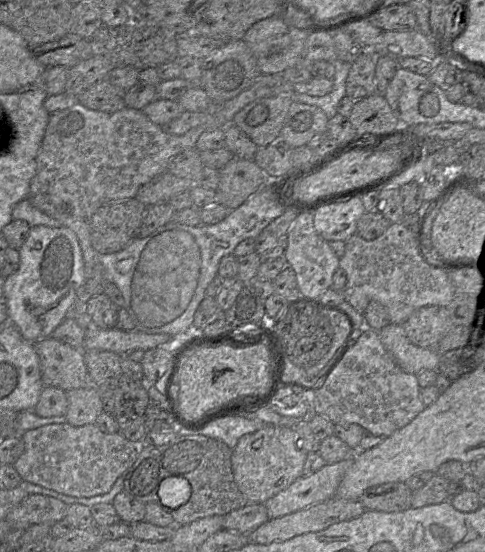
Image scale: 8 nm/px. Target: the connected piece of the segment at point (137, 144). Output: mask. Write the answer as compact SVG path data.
M291 67L276 74L259 74L251 86L227 101L220 112L208 115L208 120L203 125L190 128L180 136L164 132L161 126L150 121L142 110L127 107L114 113L105 113L88 109L77 102L65 110L51 113L37 156L37 169L31 180L27 199L34 207L75 233L86 266L92 265L98 262L98 255L101 255L93 249L90 239L92 216L99 207L109 202L134 198L140 187L167 171L168 164L174 156L184 150L195 148L202 133L232 124L235 114L250 102L264 97L293 94L296 73L297 67Z

